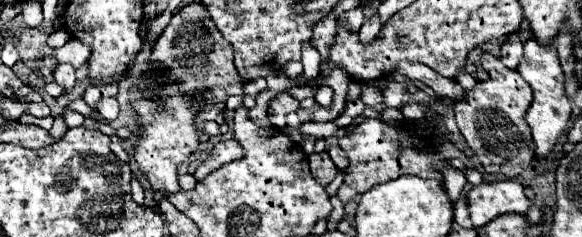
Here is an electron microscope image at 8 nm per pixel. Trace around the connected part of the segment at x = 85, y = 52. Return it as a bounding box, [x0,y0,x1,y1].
[53,40,89,68]

